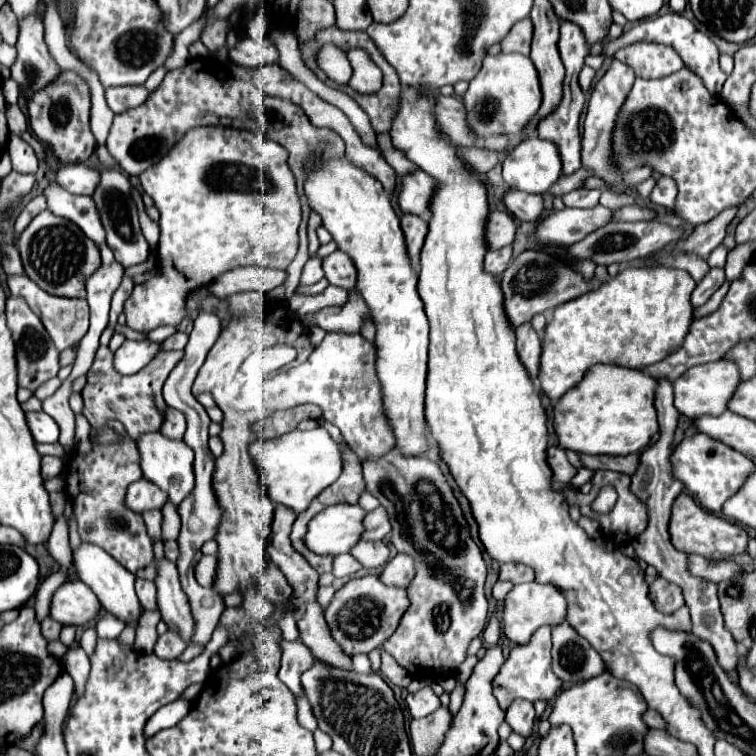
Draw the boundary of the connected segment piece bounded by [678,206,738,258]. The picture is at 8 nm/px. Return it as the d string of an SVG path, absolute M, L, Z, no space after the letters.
M738 206L726 208L714 220L702 224L702 226L696 226L694 234L688 240L678 244L678 250L694 252L694 254L698 254L702 258L708 258L708 254L724 240L726 228L736 218L736 214L738 214Z

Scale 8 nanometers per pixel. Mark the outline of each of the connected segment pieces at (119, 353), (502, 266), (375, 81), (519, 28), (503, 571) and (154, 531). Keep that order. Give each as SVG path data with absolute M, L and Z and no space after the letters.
M124 340L114 352L114 368L120 374L136 374L160 352L160 346L152 340Z
M512 246L500 248L500 250L488 250L484 258L484 272L492 276L500 276L512 260Z
M350 50L348 60L354 68L354 74L348 82L350 88L362 94L374 94L382 88L382 72L364 50Z
M524 18L510 28L508 36L504 36L500 46L502 46L502 52L518 52L518 54L528 56L530 42L532 42L532 22L530 18Z
M506 562L500 568L500 580L510 580L514 584L520 582L532 582L534 580L534 570L526 564L518 564L518 562Z
M152 510L152 512L144 512L142 514L144 522L146 522L146 528L148 528L148 534L154 542L162 540L162 512L160 510Z

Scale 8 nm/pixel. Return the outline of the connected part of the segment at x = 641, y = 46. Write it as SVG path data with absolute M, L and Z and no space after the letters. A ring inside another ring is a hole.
M638 42L620 50L616 58L628 64L640 78L660 78L684 68L682 58L664 44Z

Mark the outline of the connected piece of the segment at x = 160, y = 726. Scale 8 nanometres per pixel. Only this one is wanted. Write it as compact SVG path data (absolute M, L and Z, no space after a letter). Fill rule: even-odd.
M178 698L166 706L162 706L160 710L156 710L156 714L146 722L146 728L144 728L144 734L150 738L154 736L156 732L164 730L164 728L170 728L174 724L178 724L190 710L190 700L186 698Z

